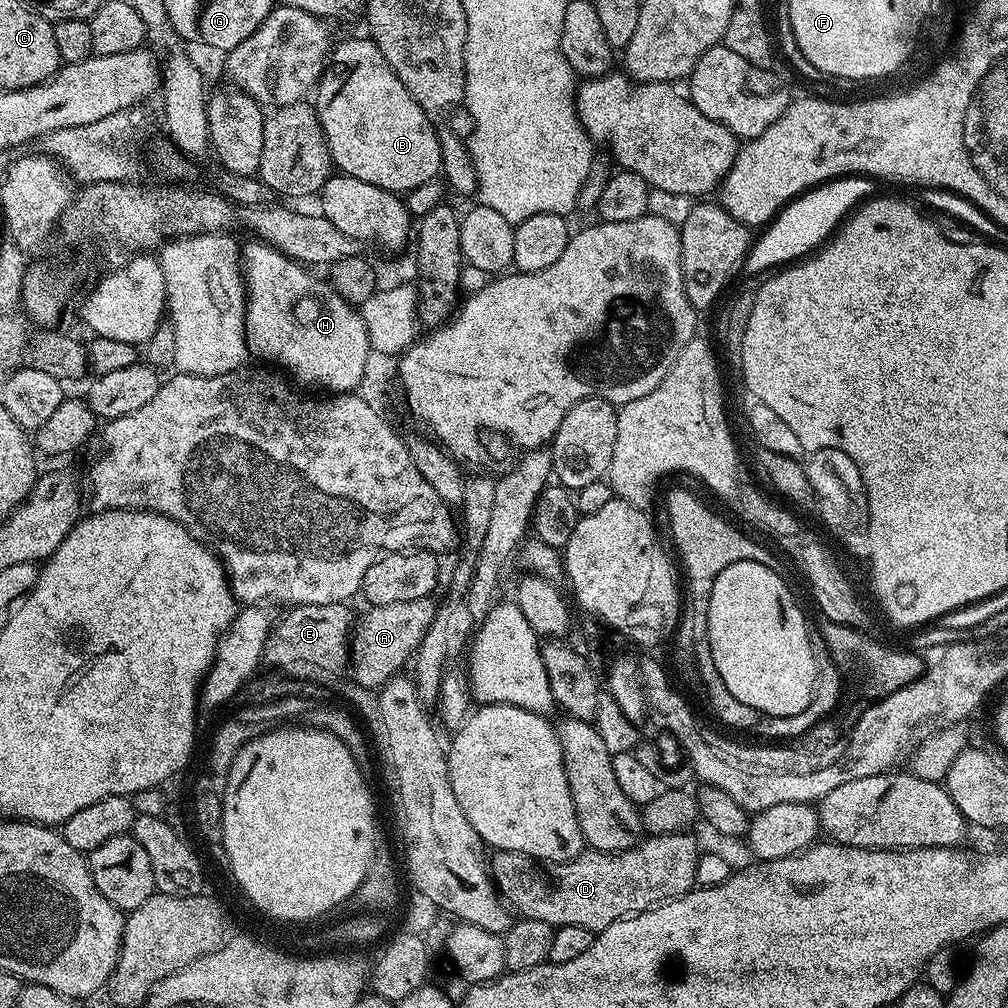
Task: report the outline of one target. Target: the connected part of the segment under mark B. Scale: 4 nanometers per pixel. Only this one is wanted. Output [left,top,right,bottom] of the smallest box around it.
[314,38,441,194]

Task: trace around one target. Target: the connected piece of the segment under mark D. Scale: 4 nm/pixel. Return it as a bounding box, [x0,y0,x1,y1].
[490,832,701,934]

